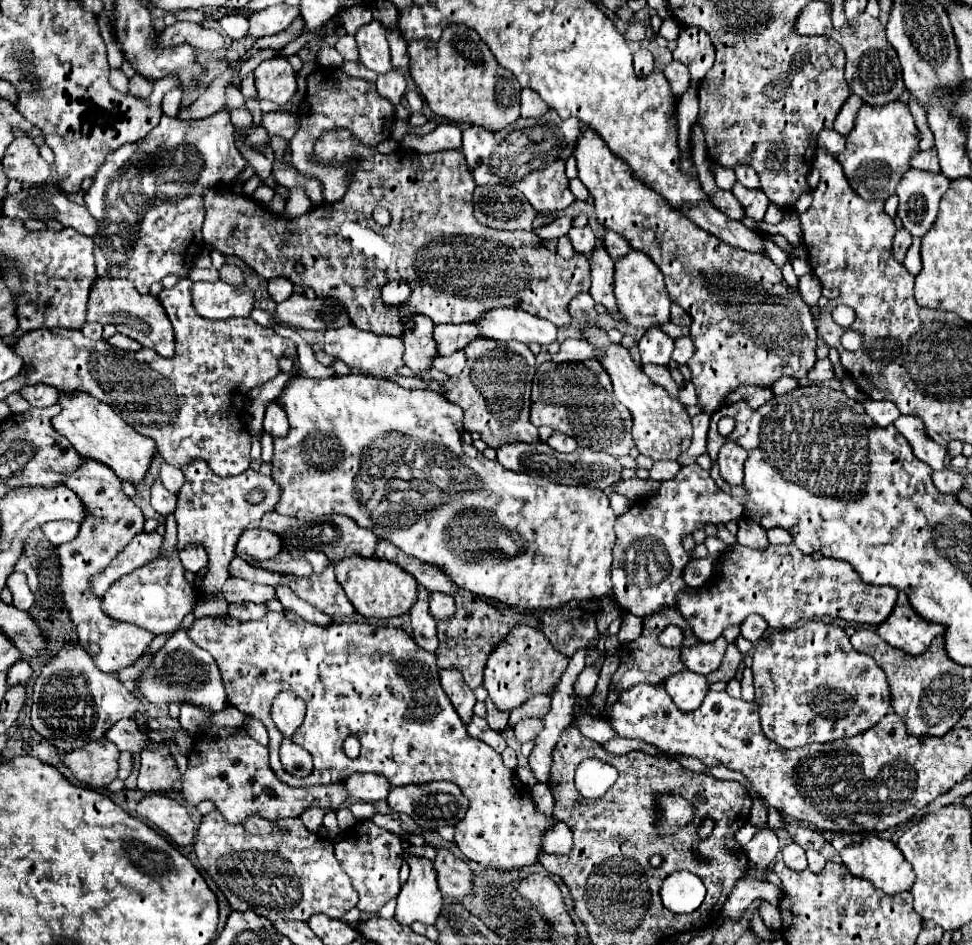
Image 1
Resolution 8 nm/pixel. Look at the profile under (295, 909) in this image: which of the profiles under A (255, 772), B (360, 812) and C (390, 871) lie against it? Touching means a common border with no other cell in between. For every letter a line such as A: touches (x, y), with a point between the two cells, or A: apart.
A: touches (225, 818)
B: apart
C: touches (346, 874)

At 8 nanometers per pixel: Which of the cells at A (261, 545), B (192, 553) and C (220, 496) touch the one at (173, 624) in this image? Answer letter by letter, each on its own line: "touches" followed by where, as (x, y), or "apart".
A: apart
B: touches (180, 561)
C: touches (176, 532)

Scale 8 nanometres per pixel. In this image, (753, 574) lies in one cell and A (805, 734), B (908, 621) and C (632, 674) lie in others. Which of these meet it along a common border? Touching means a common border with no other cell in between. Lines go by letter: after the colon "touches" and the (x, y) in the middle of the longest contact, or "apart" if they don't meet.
A: touches (789, 628)
B: touches (892, 610)
C: touches (688, 624)

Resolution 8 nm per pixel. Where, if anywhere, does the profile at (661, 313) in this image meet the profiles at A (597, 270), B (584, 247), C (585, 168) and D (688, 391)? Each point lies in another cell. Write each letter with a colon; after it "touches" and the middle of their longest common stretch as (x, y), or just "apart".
A: touches (614, 293)
B: apart
C: touches (659, 269)
D: apart

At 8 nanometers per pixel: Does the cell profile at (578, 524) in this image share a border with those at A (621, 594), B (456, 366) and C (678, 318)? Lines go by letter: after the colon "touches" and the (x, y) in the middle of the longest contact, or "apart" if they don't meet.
A: touches (611, 555)
B: apart
C: apart

